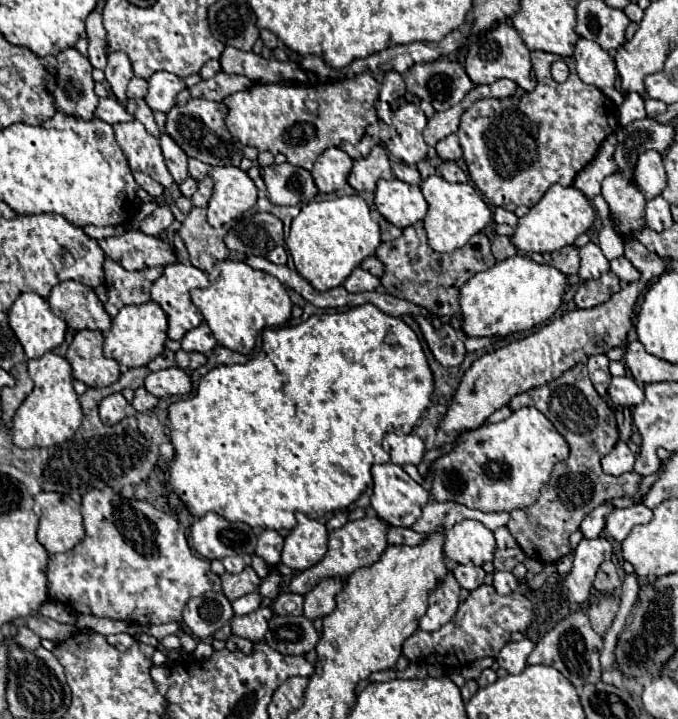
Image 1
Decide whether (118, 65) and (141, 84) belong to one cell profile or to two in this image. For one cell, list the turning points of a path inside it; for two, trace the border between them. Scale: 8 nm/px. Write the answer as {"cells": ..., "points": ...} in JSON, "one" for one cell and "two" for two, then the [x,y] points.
{"cells":"two","points":[[128,99],[128,97],[126,96],[127,85],[134,76]]}

